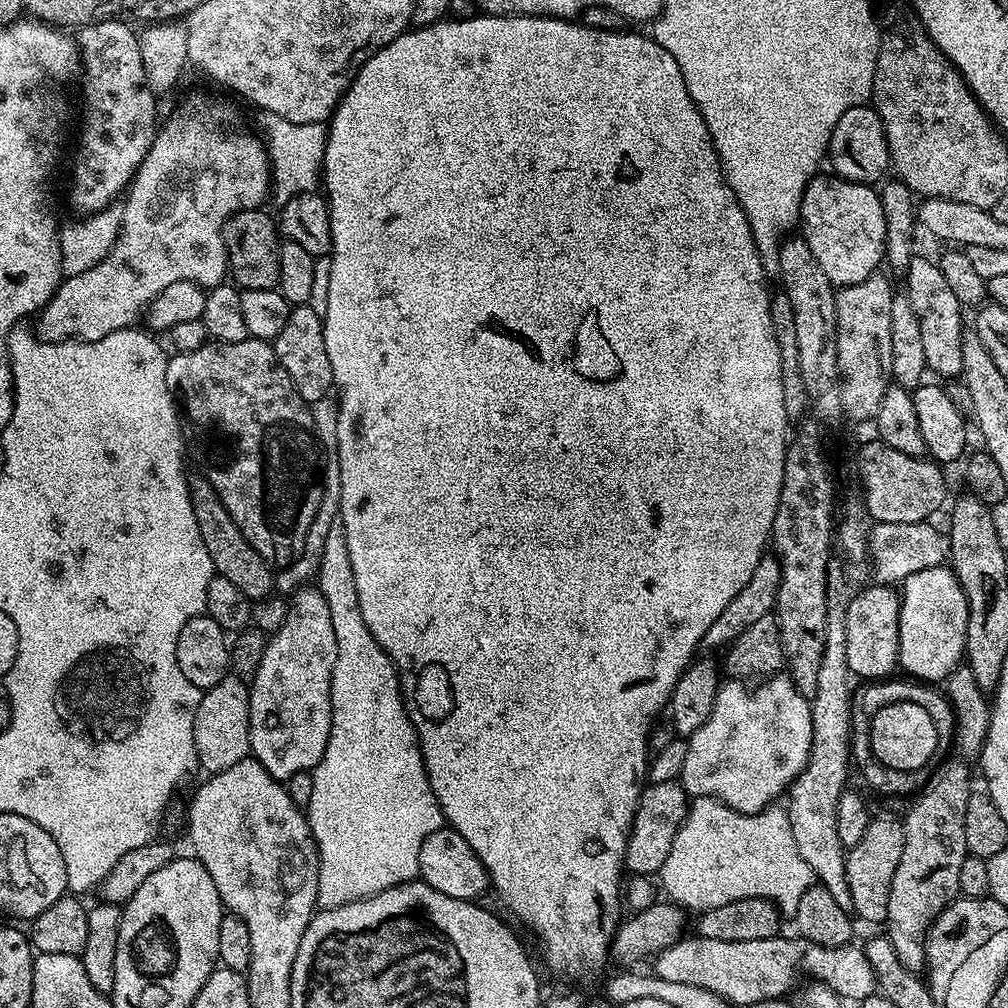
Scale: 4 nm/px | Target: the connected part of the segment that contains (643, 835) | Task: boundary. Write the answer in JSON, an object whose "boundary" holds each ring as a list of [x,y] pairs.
{"boundary":[[[679,780],[649,783],[641,791],[640,804],[632,819],[632,832],[628,835],[628,849],[624,855],[624,867],[629,873],[638,876],[659,873],[666,862],[666,854],[670,854],[670,846],[674,846],[674,838],[686,818],[689,803],[688,791]]]}

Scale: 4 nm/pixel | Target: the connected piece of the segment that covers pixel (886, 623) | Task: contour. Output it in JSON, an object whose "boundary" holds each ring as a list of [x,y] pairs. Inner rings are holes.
{"boundary":[[[872,582],[869,588],[861,587],[844,612],[844,645],[848,671],[853,677],[861,676],[864,682],[875,682],[893,675],[900,662],[900,592],[895,587]]]}

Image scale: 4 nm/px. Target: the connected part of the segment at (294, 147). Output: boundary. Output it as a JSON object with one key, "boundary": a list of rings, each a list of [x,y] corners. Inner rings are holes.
{"boundary":[[[271,114],[259,117],[263,139],[266,141],[268,158],[272,161],[271,199],[282,206],[303,192],[311,192],[321,183],[324,170],[324,151],[328,130],[324,124],[299,124],[286,122]]]}

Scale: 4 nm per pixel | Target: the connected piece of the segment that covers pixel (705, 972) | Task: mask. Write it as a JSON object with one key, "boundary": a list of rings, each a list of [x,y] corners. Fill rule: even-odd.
{"boundary":[[[699,934],[693,935],[693,940],[681,938],[668,948],[655,953],[656,968],[654,974],[666,982],[686,982],[701,987],[702,990],[713,991],[729,1005],[744,1004],[750,1006],[754,1002],[766,1002],[787,997],[792,987],[797,987],[796,979],[805,972],[813,981],[830,986],[837,996],[845,1001],[859,1002],[867,996],[875,996],[878,992],[876,975],[870,966],[870,958],[866,958],[863,947],[854,948],[851,943],[840,945],[837,948],[828,948],[825,945],[812,944],[803,938],[791,940],[785,934],[777,934],[770,938],[758,938],[754,942],[722,942],[718,938],[706,938]]]}

